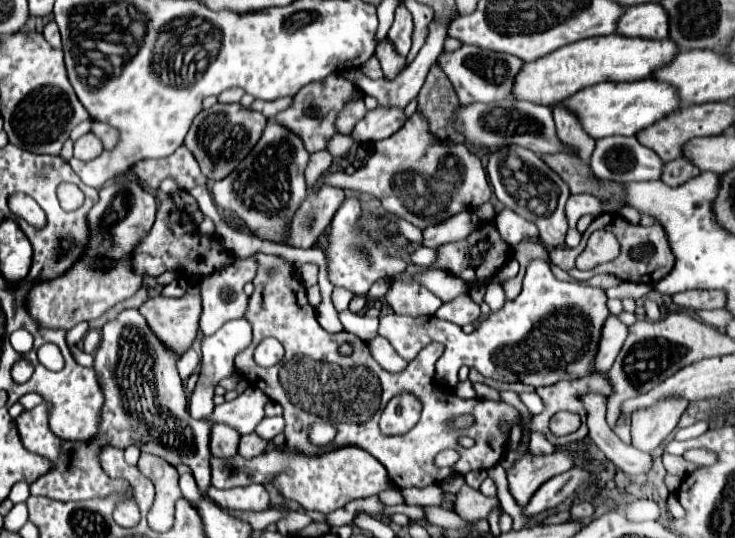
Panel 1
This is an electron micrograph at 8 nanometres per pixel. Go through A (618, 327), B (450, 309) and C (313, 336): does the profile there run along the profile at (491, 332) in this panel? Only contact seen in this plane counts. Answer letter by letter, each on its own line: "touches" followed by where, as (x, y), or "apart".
A: touches (598, 342)
B: touches (447, 321)
C: touches (435, 363)

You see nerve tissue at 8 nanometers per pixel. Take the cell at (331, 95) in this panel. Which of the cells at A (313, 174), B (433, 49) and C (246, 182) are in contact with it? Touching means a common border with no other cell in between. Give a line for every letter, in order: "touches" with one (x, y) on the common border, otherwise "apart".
A: touches (317, 151)
B: touches (351, 82)
C: touches (295, 134)

